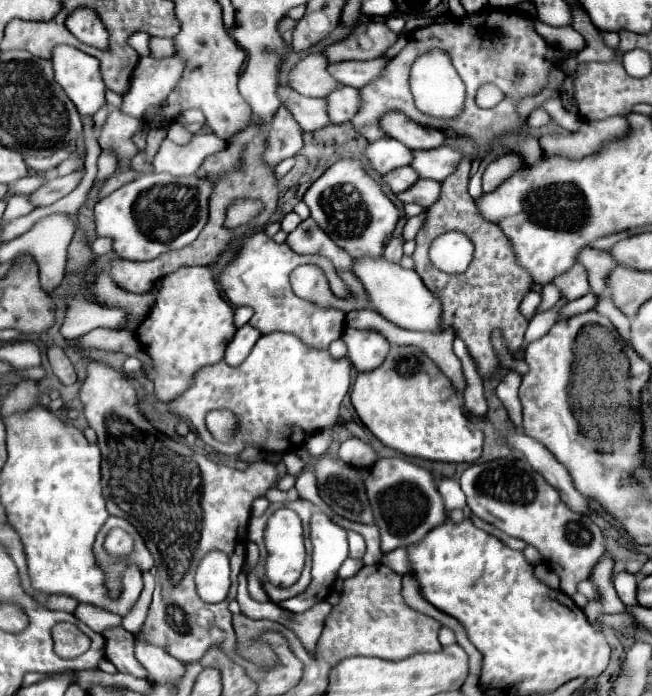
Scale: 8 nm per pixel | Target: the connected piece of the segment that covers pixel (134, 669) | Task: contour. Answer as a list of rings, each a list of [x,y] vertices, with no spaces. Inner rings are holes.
[[[113,628],[105,634],[106,647],[109,661],[117,668],[118,672],[131,674],[135,678],[145,678],[147,672],[143,666],[137,662],[133,654],[133,636],[125,632],[123,628]]]

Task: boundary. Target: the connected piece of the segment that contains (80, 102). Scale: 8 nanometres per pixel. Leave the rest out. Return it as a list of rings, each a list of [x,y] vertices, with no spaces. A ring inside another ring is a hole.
[[[57,46],[53,52],[55,80],[77,106],[81,116],[93,116],[105,104],[105,84],[99,72],[99,60],[69,46]]]

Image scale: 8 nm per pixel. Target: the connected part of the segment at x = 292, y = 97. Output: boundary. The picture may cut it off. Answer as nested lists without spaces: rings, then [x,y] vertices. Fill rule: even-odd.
[[[287,86],[279,88],[281,102],[289,106],[295,120],[301,124],[303,132],[315,132],[331,124],[329,114],[325,112],[325,100],[323,98],[307,98],[297,92],[293,92]]]

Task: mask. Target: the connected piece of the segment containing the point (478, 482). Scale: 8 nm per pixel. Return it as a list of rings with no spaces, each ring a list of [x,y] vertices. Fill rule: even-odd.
[[[493,460],[483,464],[471,464],[459,478],[461,488],[467,496],[471,512],[503,530],[507,536],[525,540],[535,546],[549,568],[561,578],[561,590],[569,596],[575,594],[577,584],[587,580],[595,564],[605,556],[603,532],[599,526],[583,514],[571,512],[557,490],[553,490],[545,478],[527,464],[527,460]],[[555,492],[555,502],[553,502]]]

